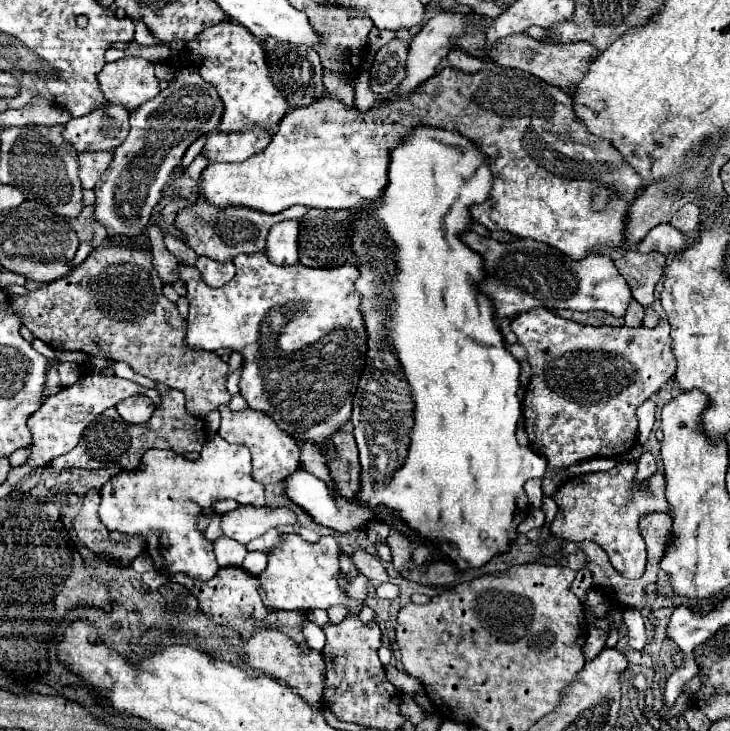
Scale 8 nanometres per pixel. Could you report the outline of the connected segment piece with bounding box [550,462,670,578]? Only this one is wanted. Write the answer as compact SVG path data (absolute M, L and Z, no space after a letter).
M618 462L608 472L568 478L554 494L558 512L550 524L550 532L558 538L570 542L592 540L600 544L608 552L612 566L624 578L640 578L644 574L646 546L638 534L640 516L648 512L670 512L670 506L664 498L664 474L656 472L652 480L648 480L648 484L640 484L640 488L636 488L634 476L636 462Z

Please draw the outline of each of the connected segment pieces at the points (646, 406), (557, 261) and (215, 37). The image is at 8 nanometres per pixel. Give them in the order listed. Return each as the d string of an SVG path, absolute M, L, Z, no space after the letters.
M646 400L638 412L638 444L644 444L654 430L656 424L656 404L652 400Z
M466 232L462 240L482 254L488 280L480 286L482 292L490 294L496 306L496 316L518 316L528 310L576 310L576 312L606 312L612 316L624 316L628 300L632 298L630 286L616 270L614 262L602 254L590 254L584 260L570 260L560 250L534 240L518 240L510 244L496 242L494 238Z
M220 22L216 26L206 28L196 40L172 42L170 48L174 50L172 66L182 64L182 58L178 60L178 52L182 52L182 48L204 56L204 62L198 66L198 72L208 84L216 88L224 104L224 116L218 124L220 132L242 132L248 128L270 130L278 126L278 122L288 112L288 100L284 100L284 94L272 84L264 46L244 26Z

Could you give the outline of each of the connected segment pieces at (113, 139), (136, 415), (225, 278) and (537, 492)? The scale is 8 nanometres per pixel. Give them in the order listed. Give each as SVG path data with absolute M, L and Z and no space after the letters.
M116 104L96 108L88 116L68 120L64 140L76 150L114 150L128 136L130 112Z
M136 394L136 396L130 396L128 400L122 400L116 408L126 422L146 422L152 416L156 406L148 396Z
M200 256L196 262L196 268L200 270L204 282L212 288L218 288L218 286L222 286L234 278L234 264L232 262L230 264L218 264L210 258Z
M530 478L524 484L524 490L526 490L526 496L528 496L530 506L540 508L542 506L542 480L540 478Z

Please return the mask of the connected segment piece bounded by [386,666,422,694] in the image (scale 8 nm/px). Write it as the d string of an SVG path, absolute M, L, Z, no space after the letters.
M386 666L386 676L388 680L402 692L402 694L414 694L414 692L422 692L422 684L420 680L408 676L406 672L400 672L394 666Z

